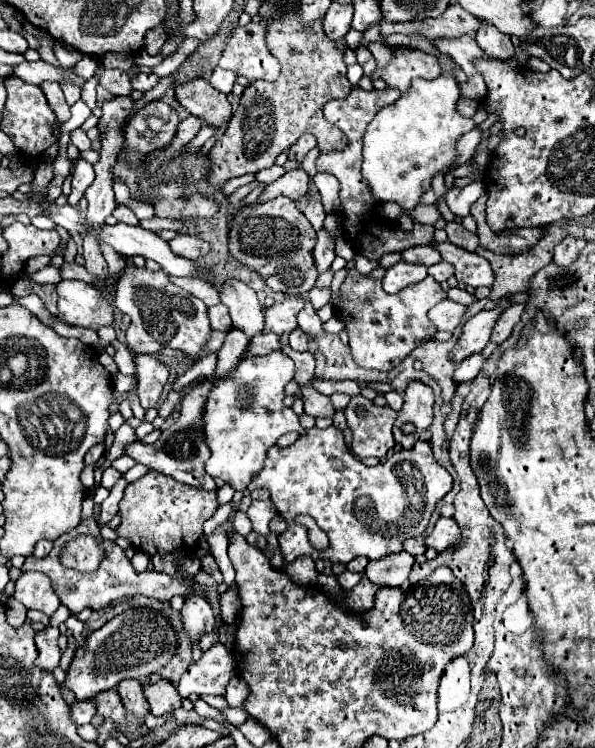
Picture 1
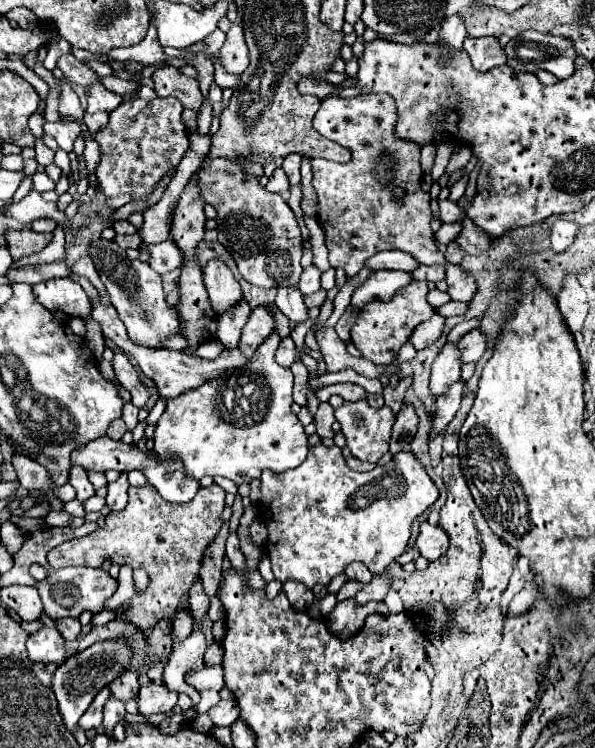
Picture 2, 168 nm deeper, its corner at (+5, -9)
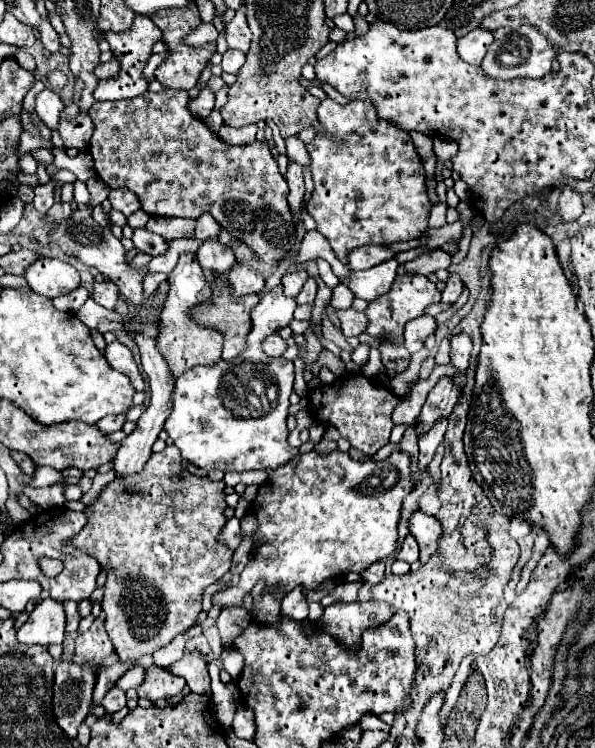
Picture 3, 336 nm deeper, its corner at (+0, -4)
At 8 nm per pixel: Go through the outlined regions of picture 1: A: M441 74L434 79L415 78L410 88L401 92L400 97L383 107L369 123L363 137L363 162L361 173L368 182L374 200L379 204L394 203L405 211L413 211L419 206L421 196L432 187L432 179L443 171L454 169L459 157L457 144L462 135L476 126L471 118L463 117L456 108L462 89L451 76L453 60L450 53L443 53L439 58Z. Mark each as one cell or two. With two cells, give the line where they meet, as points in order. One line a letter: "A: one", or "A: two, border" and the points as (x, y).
A: one

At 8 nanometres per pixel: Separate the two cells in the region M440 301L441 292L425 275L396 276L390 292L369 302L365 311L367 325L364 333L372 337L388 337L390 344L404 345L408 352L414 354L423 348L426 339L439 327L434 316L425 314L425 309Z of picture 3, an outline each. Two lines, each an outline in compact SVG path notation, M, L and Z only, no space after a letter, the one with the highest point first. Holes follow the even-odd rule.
M404 275L396 276L394 284L391 285L390 292L377 297L369 302L365 311L367 325L364 333L372 337L388 337L390 344L400 346L404 343L403 333L408 322L421 317L425 314L425 309L441 301L441 292L438 291L434 282L430 281L425 275Z
M424 314L421 317L416 317L405 326L403 333L404 347L411 354L420 351L426 339L435 334L437 327L439 327L438 323L436 323L436 319L432 315Z

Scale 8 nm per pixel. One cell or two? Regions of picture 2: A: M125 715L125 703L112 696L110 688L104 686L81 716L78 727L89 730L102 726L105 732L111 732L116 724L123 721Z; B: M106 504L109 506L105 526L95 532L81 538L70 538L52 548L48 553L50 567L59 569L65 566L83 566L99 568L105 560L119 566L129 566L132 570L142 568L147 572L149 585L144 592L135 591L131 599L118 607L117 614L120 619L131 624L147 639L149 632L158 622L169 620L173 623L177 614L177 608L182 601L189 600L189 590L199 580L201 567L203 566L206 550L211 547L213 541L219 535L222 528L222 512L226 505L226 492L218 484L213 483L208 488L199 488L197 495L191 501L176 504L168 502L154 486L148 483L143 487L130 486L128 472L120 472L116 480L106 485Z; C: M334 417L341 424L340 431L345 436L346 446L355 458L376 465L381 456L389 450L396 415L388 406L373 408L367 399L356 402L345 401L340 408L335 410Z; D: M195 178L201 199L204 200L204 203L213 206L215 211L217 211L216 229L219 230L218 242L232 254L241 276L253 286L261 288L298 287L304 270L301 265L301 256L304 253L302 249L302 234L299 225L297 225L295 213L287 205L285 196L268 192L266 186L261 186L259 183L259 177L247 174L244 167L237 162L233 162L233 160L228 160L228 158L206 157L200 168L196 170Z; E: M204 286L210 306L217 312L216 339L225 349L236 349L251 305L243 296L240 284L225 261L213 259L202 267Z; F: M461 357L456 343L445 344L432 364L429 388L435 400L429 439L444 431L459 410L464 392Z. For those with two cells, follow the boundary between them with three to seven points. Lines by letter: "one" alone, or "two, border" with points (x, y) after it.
A: two, border (111, 694), (102, 706), (101, 725)
B: two, border (130, 486), (127, 489), (127, 501), (124, 507), (111, 511)
C: one
D: one
E: two, border (243, 296), (230, 308), (217, 314)
F: two, border (460, 381), (456, 381), (435, 400)

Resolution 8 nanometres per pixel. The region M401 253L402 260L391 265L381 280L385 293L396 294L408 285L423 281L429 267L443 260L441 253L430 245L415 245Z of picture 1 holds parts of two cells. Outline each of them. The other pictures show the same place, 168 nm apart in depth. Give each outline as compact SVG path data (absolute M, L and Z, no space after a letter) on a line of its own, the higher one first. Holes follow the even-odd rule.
M415 245L409 249L401 251L402 260L406 263L415 263L427 265L427 267L436 265L443 260L441 253L430 245Z
M403 260L391 265L381 280L384 292L396 294L408 285L423 281L428 276L428 269L427 265L406 263Z

